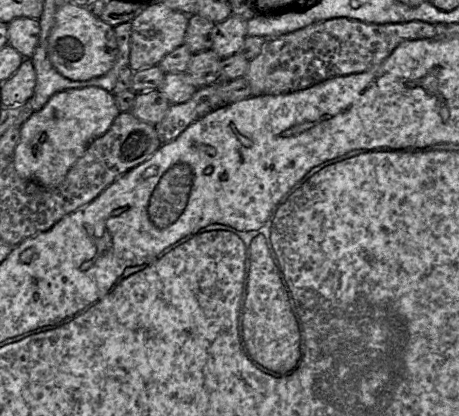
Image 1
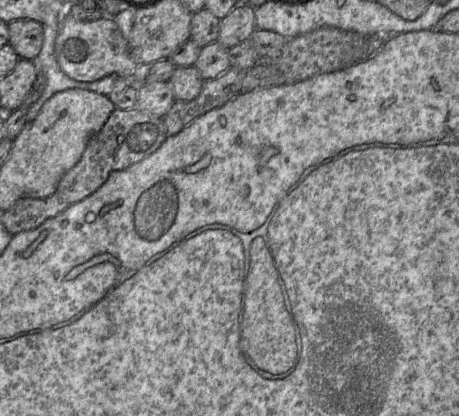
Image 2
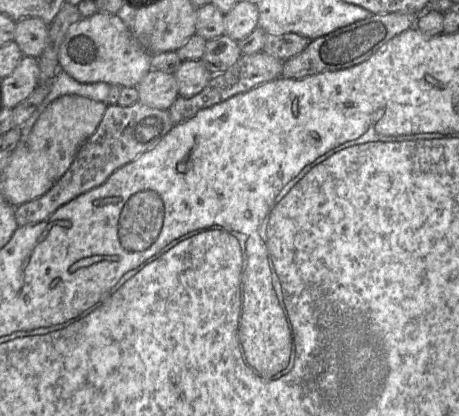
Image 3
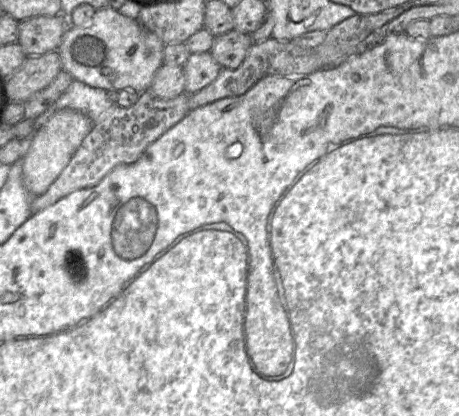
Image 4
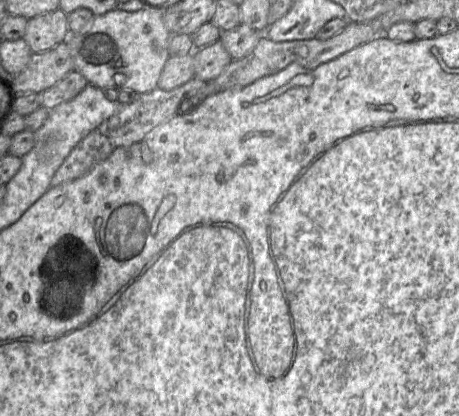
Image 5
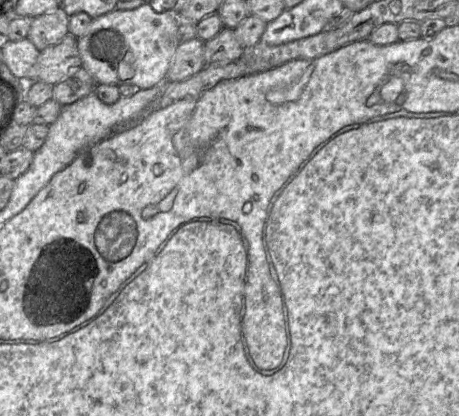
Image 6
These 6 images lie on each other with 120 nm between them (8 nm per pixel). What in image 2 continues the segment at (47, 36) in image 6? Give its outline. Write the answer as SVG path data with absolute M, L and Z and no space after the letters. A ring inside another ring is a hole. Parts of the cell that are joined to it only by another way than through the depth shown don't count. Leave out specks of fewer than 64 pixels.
M23 18L8 23L9 44L19 58L34 60L41 51L44 40L43 25L33 19Z

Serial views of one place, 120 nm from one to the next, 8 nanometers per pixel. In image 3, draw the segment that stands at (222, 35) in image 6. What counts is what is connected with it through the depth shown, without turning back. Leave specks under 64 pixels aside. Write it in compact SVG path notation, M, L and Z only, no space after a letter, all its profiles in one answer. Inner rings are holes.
M184 60L174 73L179 96L190 98L201 92L211 78L202 60Z

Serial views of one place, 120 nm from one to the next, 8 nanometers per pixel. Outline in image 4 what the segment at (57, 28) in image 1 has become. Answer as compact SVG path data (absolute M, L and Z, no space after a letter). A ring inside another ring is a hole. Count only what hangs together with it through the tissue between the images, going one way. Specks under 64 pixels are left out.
M105 7L96 9L91 22L86 26L68 25L58 52L62 69L70 73L74 80L106 91L132 89L142 93L150 90L153 78L163 64L164 46L165 44L154 33L145 29L138 19L131 19L122 15L118 10Z

